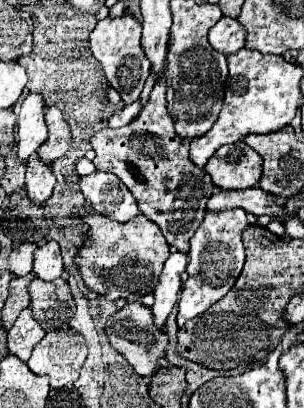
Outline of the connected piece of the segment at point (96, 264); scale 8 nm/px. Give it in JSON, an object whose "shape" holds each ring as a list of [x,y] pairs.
{"shape":[[[94,209],[74,211],[74,215],[82,217],[88,225],[86,239],[74,257],[74,265],[80,271],[84,285],[110,301],[124,299],[132,303],[142,295],[152,293],[154,283],[158,283],[158,275],[170,257],[170,245],[166,243],[162,231],[158,231],[158,225],[144,215],[136,215],[126,223],[118,223]]]}

